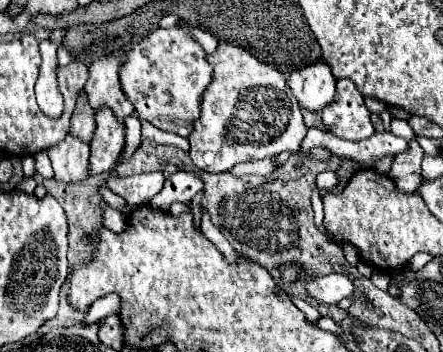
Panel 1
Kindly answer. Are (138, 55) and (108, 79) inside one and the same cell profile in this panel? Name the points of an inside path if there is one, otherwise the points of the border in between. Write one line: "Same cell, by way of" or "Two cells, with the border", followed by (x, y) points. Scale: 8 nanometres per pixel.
Two cells, with the border (126, 53), (127, 59), (123, 62), (123, 67), (119, 68), (119, 78), (123, 94), (134, 105), (135, 114)

